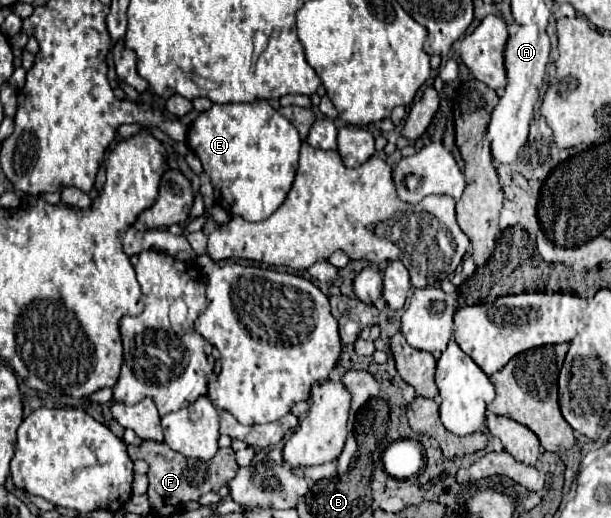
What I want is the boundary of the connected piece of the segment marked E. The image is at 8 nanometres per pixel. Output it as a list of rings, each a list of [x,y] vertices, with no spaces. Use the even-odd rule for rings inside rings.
[[[268,101],[212,105],[188,129],[188,149],[202,161],[214,185],[216,203],[250,223],[268,219],[286,199],[300,159],[300,135]]]

